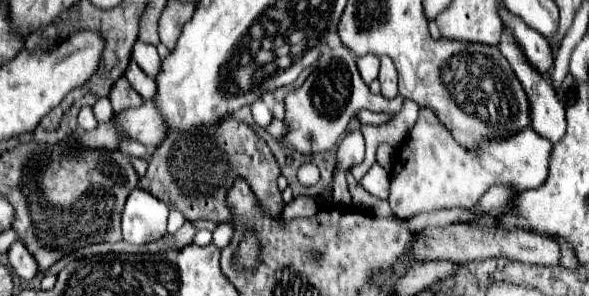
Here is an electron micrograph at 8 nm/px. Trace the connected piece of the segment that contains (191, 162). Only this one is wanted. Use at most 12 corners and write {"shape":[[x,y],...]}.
{"shape":[[233,117],[171,129],[139,189],[187,221],[227,223],[243,177],[279,217],[281,169]]}

